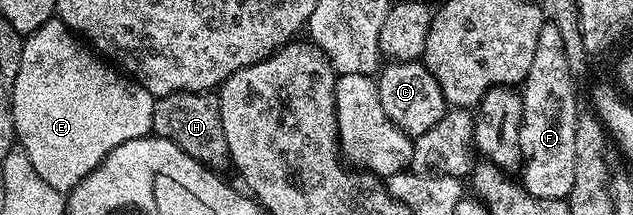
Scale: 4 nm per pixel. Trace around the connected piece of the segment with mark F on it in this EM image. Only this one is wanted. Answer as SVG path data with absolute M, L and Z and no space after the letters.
M547 23L543 31L539 31L539 43L535 43L535 59L531 59L531 71L525 76L520 90L519 184L532 197L565 199L569 196L571 185L575 183L575 127L579 102L573 84L575 78L567 67L567 51L563 51L559 27Z

